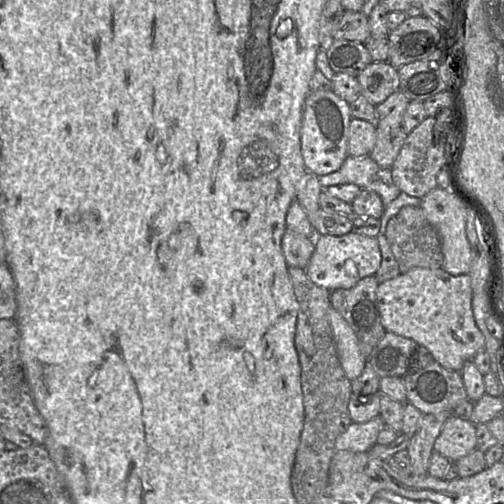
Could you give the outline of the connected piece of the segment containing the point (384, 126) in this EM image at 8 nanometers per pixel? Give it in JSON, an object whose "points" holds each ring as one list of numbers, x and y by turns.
{"points":[[392,117,379,119,374,124,376,142,369,155,381,168,391,169,408,134]]}

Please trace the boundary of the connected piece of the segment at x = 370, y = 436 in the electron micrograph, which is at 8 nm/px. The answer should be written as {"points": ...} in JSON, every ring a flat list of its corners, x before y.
{"points":[[380,415,365,423,352,422,335,441,335,451,366,452,374,444,385,422]]}

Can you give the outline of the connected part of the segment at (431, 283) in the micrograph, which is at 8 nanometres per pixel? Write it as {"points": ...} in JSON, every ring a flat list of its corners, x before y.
{"points":[[415,267,379,283,376,289,377,305,386,332,410,338,426,347,434,361,451,371,461,371,464,364,485,346,474,319,472,296,469,274,451,275,442,267]]}

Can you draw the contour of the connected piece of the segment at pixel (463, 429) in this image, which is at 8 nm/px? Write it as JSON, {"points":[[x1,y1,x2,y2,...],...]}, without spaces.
{"points":[[451,415,443,424,436,438,433,451,455,463,476,449,476,425]]}

